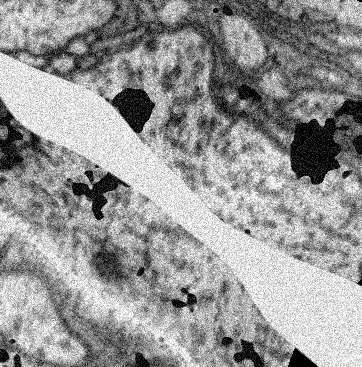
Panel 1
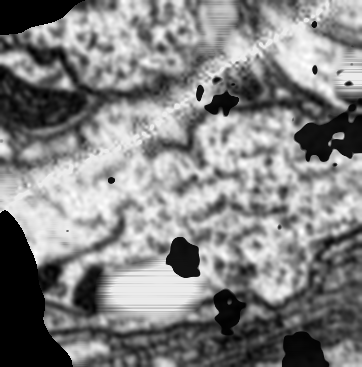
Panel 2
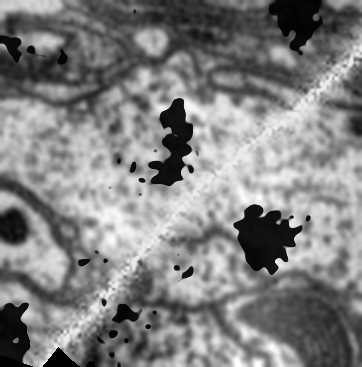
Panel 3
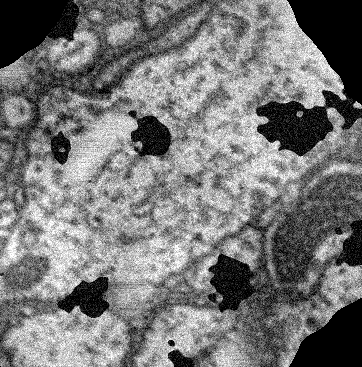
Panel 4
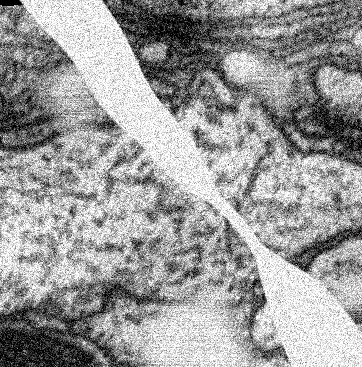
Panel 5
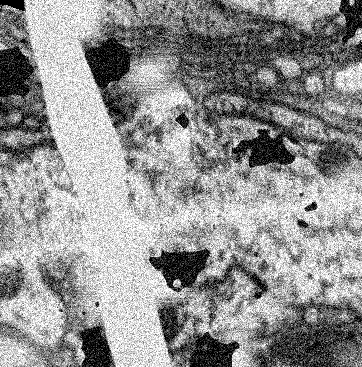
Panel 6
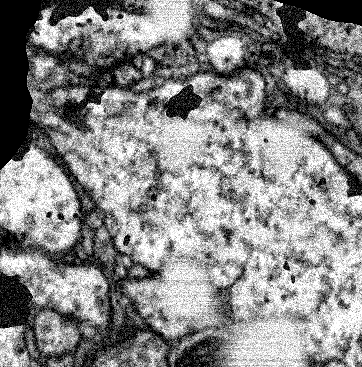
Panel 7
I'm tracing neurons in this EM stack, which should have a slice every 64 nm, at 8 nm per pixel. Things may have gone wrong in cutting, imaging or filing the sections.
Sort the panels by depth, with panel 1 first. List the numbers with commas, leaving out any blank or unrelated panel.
1, 4, 7, 5, 3, 6, 2

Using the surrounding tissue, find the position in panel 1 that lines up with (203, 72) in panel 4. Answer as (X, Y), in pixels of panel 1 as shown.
(273, 185)

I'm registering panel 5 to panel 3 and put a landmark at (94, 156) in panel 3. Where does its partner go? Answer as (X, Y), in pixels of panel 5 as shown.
(263, 197)

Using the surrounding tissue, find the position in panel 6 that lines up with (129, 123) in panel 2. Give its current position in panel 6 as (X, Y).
(254, 314)

